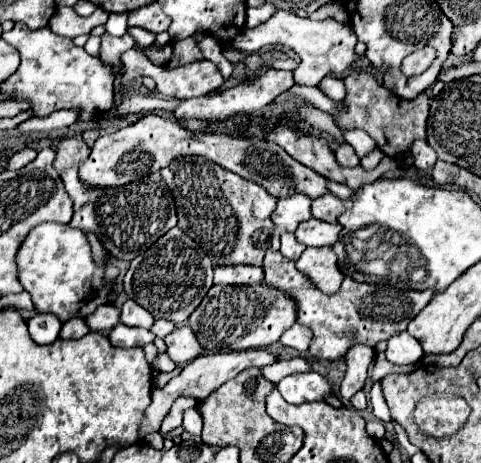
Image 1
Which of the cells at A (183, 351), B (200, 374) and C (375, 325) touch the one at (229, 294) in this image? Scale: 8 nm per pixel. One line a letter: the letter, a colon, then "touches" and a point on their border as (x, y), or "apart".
A: touches (196, 337)
B: touches (235, 350)
C: touches (289, 294)

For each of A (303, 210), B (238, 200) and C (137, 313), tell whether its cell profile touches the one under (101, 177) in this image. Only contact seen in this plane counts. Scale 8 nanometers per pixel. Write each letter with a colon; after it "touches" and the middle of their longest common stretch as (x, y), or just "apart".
A: touches (296, 192)
B: touches (208, 159)
C: apart

